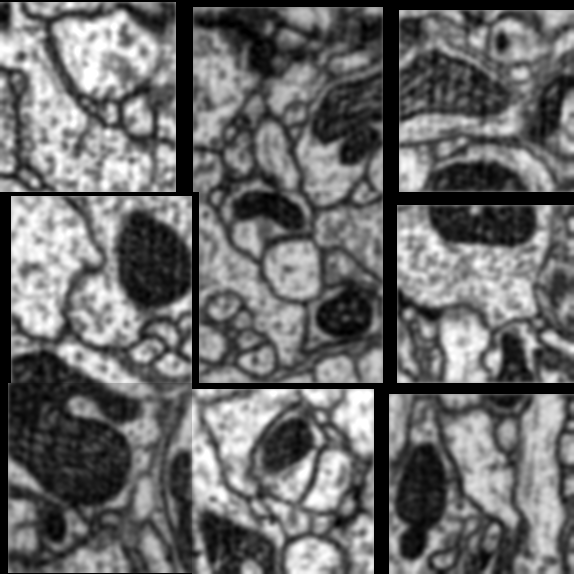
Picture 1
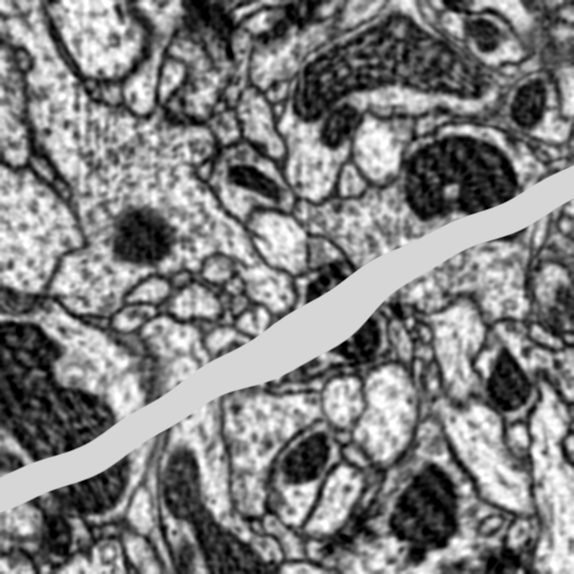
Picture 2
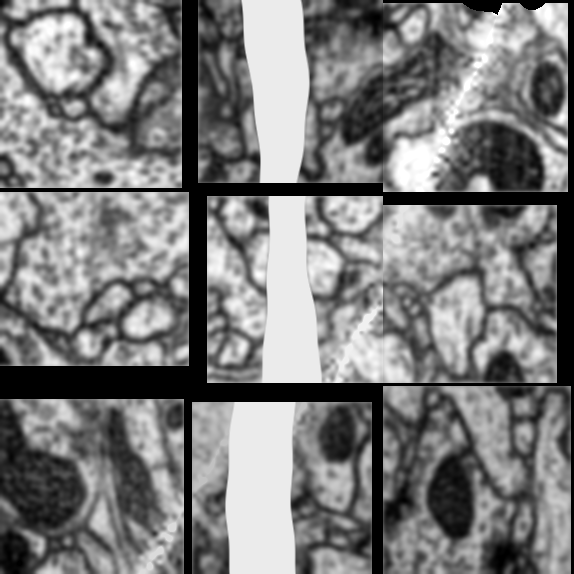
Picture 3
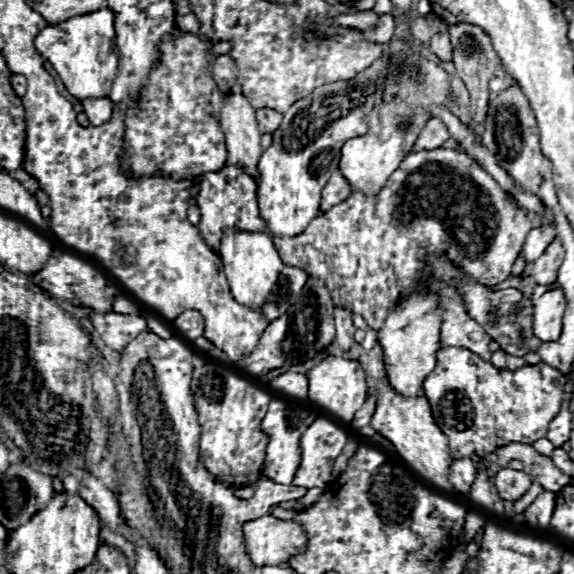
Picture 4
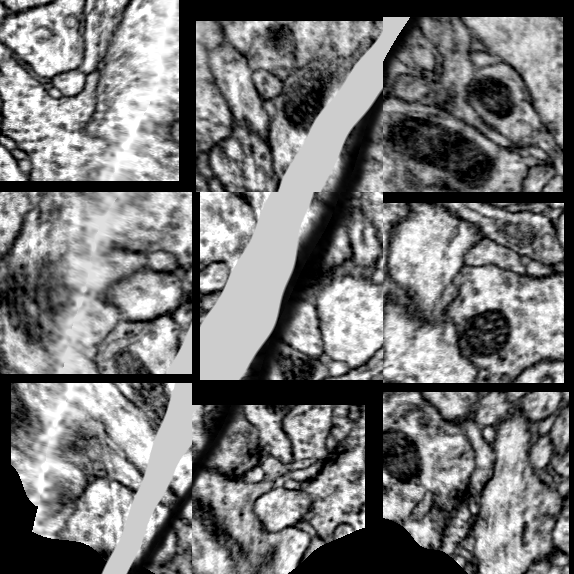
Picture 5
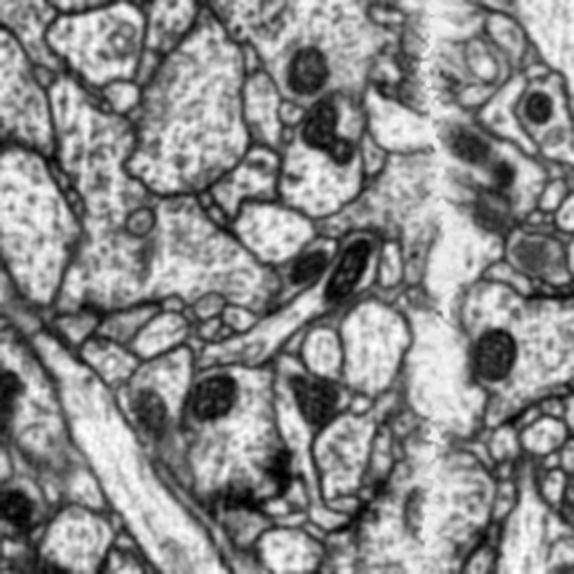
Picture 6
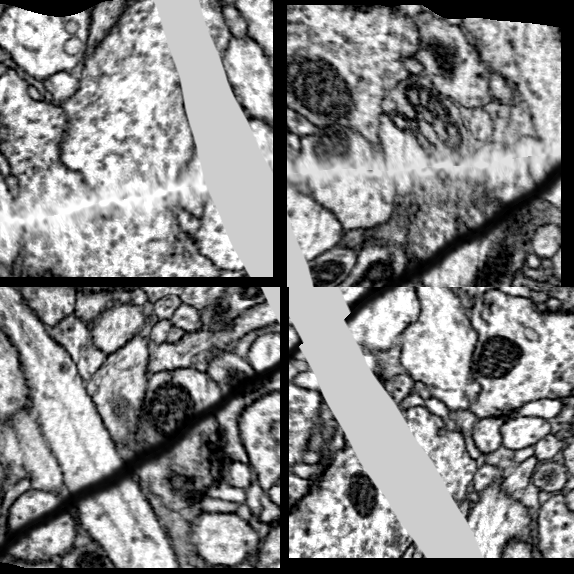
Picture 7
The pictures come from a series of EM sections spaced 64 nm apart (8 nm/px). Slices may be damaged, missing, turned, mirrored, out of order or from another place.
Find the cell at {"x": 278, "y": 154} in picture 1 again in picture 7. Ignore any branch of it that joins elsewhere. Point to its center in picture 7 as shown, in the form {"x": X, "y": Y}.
{"x": 249, "y": 72}

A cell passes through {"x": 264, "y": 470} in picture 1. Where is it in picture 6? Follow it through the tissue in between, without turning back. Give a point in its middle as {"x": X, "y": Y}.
{"x": 303, "y": 401}

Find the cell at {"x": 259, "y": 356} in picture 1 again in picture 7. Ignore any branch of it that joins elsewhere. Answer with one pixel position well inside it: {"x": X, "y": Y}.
{"x": 186, "y": 318}

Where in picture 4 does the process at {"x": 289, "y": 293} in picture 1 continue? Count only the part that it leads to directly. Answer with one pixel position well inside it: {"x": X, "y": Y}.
{"x": 252, "y": 264}

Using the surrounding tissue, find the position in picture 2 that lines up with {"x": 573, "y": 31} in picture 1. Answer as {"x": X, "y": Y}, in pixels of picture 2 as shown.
{"x": 560, "y": 28}

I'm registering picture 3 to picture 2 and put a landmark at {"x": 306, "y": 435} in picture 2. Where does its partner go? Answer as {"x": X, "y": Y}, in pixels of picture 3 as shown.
{"x": 323, "y": 415}

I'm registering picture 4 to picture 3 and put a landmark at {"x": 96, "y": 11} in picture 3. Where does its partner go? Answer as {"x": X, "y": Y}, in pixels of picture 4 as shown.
{"x": 120, "y": 10}

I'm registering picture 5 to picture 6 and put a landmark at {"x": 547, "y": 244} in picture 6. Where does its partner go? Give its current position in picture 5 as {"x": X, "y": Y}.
{"x": 535, "y": 222}

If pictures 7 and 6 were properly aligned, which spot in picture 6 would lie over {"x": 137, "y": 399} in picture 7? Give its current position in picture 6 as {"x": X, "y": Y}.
{"x": 172, "y": 398}

